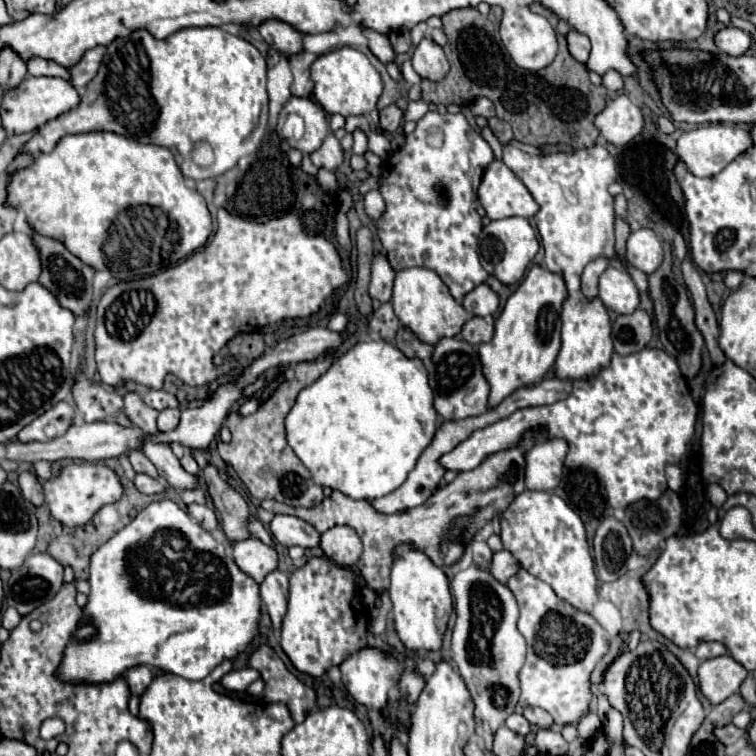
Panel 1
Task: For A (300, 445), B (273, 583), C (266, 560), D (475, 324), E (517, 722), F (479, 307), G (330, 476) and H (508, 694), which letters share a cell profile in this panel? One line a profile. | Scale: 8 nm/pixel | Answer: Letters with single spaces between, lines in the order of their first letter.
A G
B
C
D
E
F
H

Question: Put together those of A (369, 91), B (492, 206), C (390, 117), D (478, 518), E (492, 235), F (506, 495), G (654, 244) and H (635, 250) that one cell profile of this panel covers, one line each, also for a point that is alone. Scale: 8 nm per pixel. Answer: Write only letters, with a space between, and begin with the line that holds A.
A
B
C
D F
E
G H

